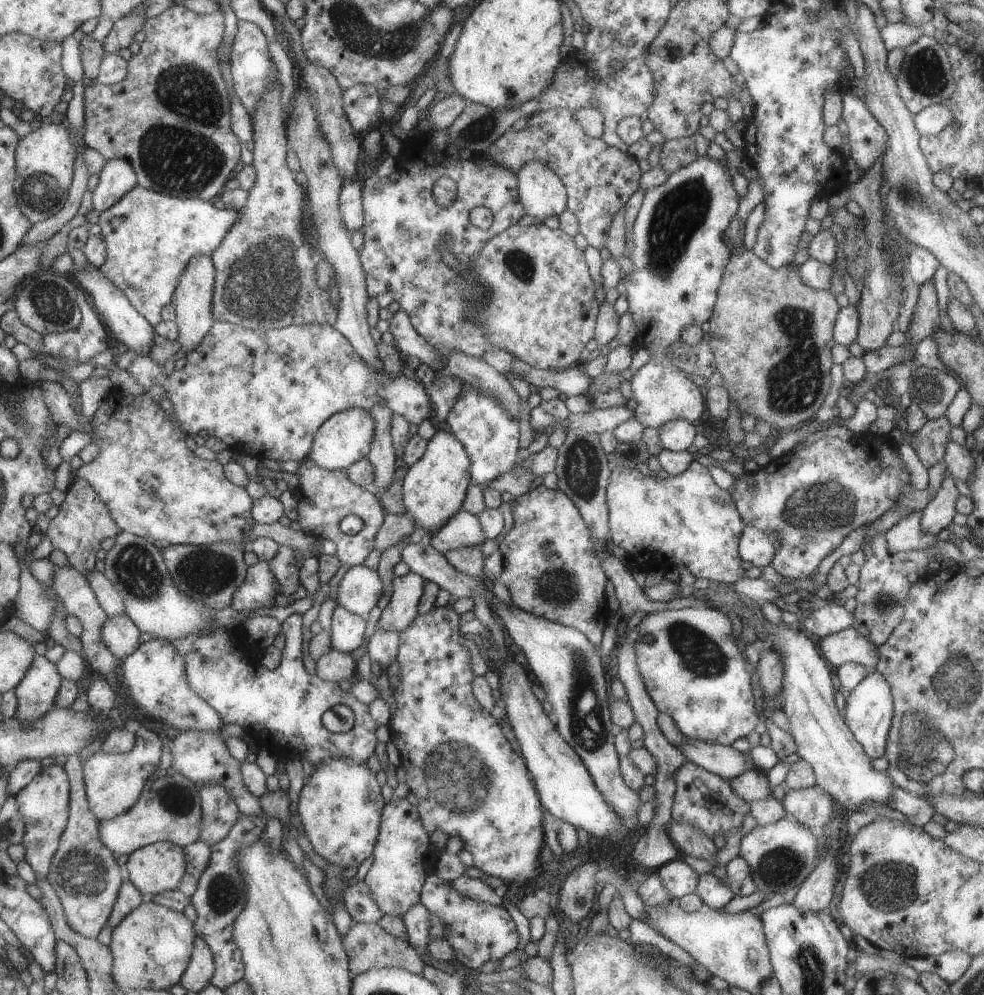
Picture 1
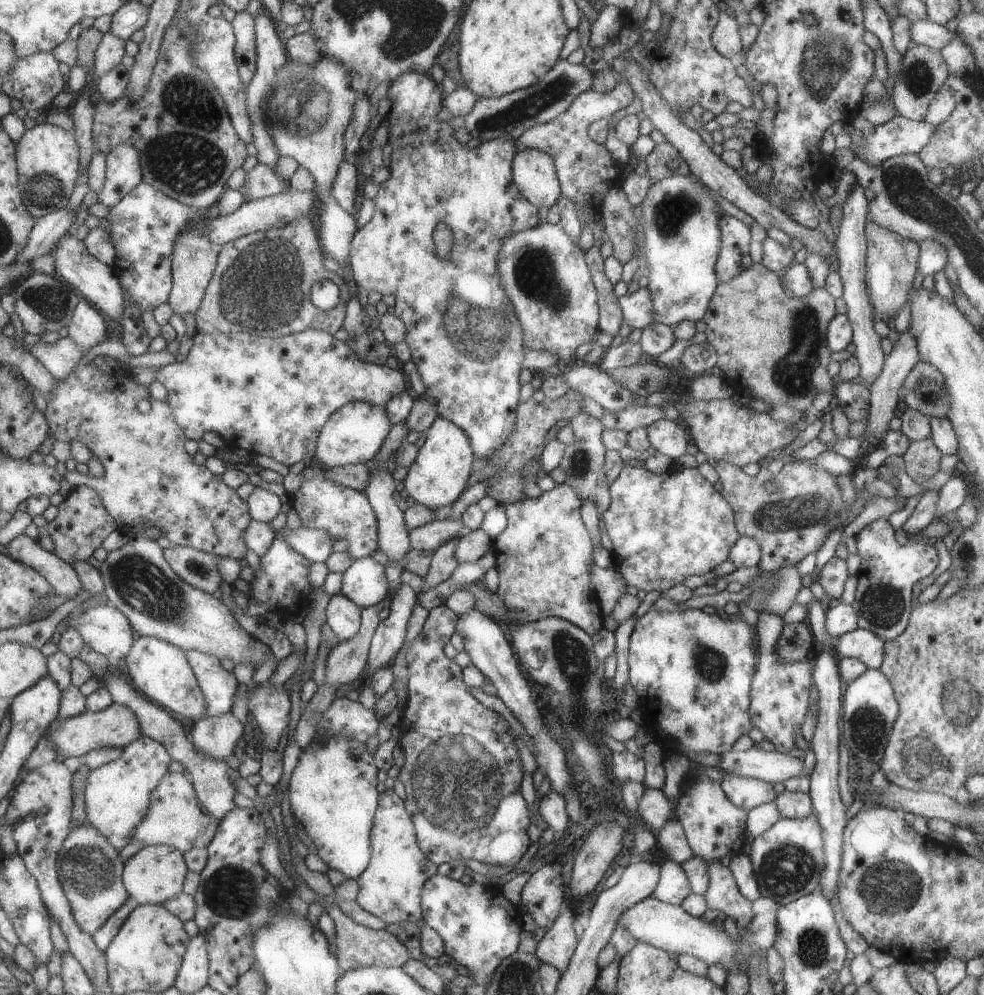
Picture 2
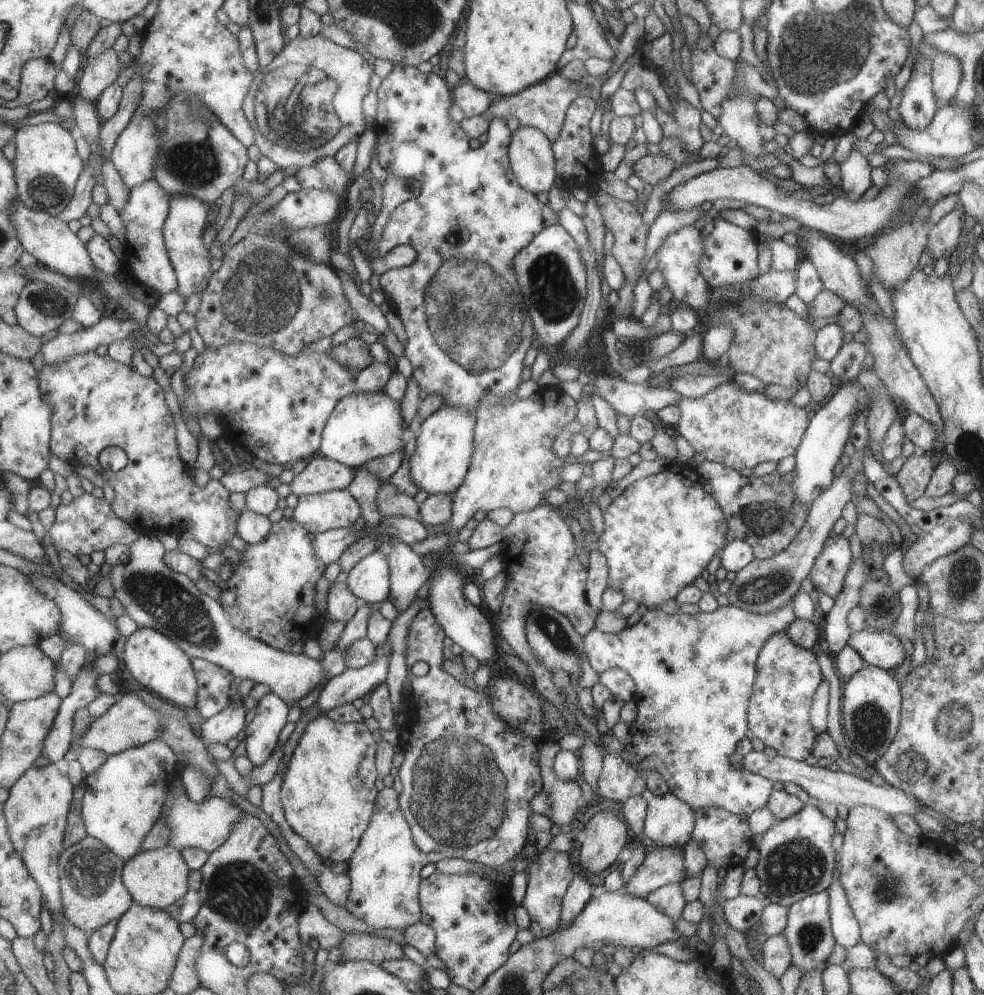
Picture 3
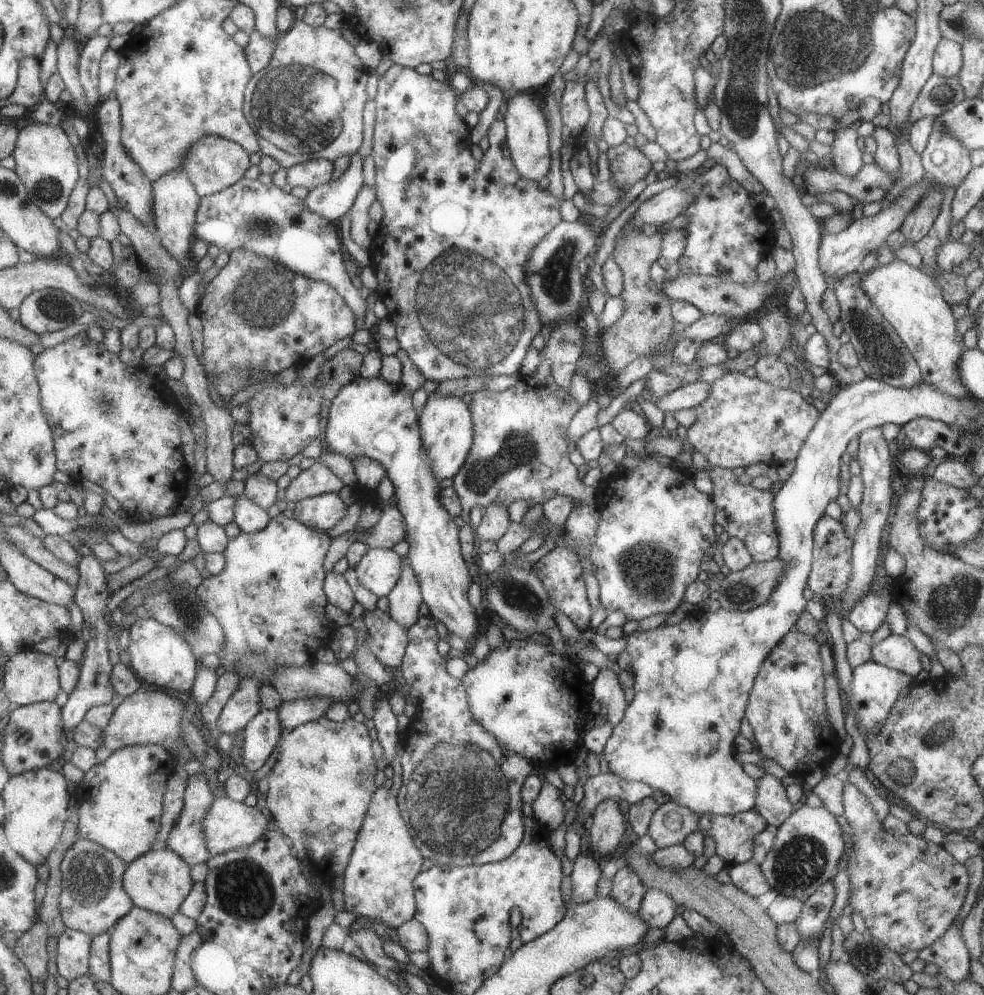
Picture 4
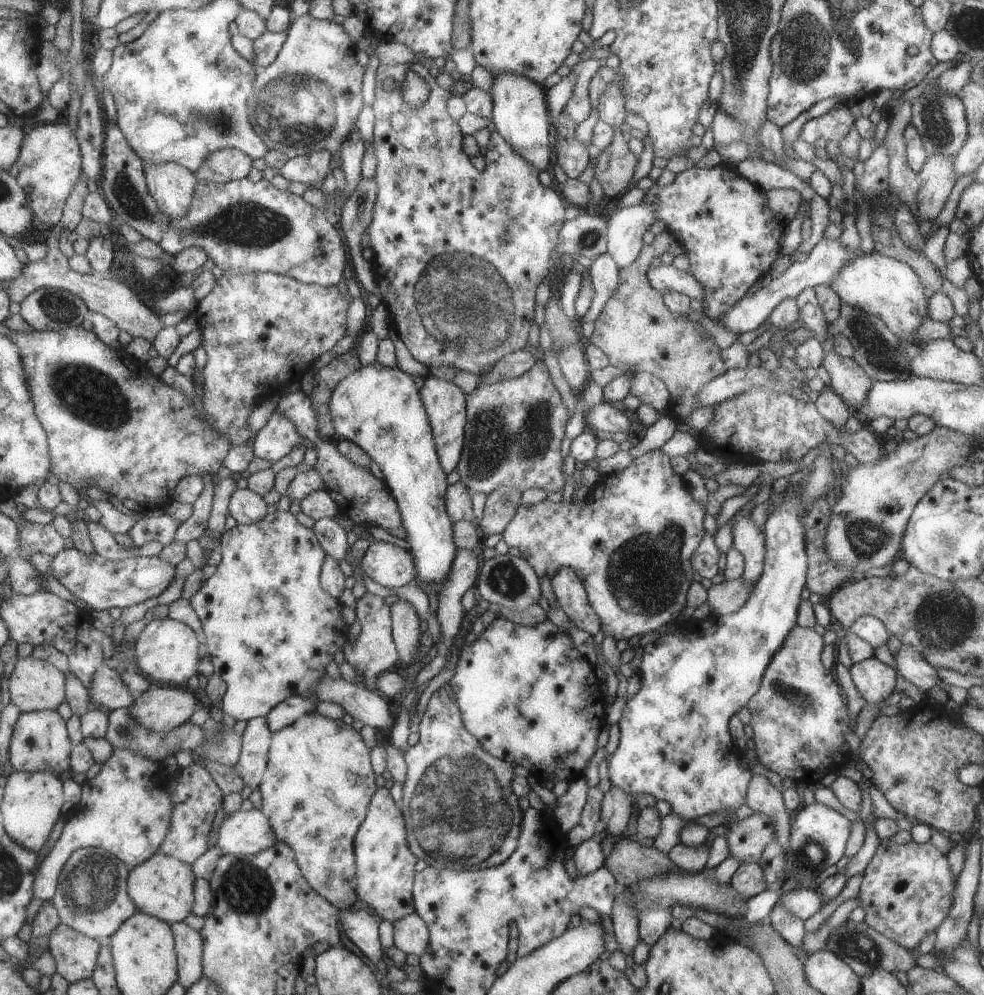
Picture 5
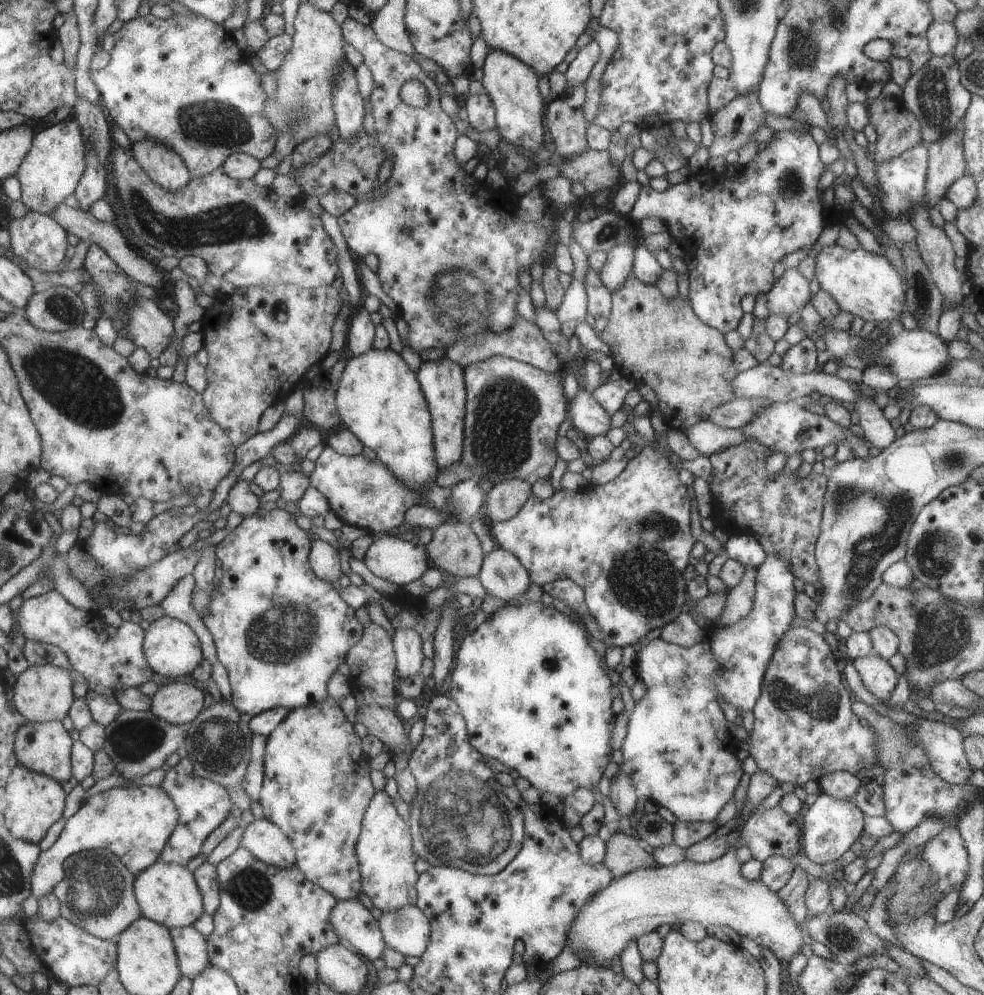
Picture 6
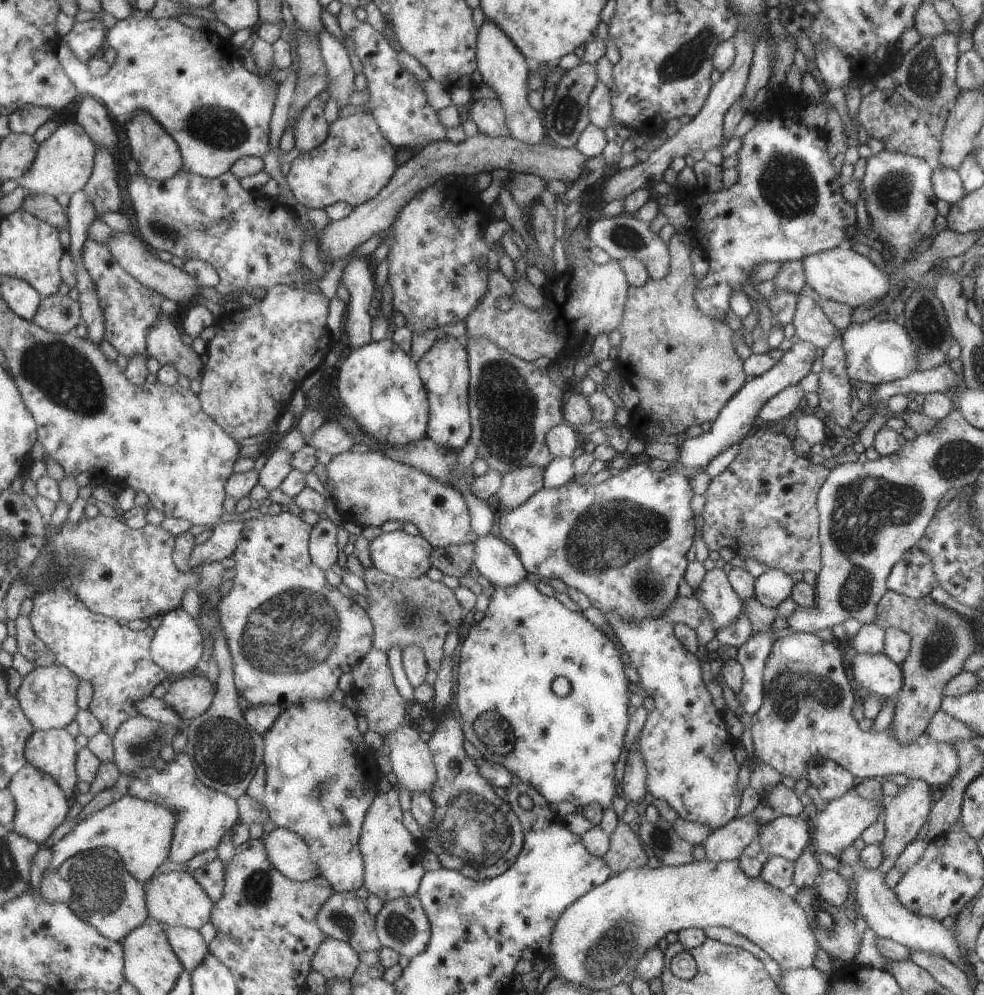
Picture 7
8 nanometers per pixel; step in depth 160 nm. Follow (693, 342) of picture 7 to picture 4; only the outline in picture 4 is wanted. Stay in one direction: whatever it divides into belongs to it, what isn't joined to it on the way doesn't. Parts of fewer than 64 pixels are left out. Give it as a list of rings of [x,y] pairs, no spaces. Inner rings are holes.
[[[626,223],[621,229],[621,232],[619,232],[619,236],[615,238],[615,246],[611,257],[622,272],[622,289],[619,296],[623,301],[624,309],[622,315],[612,325],[600,330],[600,351],[602,352],[603,361],[614,374],[623,370],[625,366],[633,362],[636,358],[649,357],[654,371],[678,378],[682,382],[682,385],[686,385],[700,380],[699,368],[703,365],[695,358],[688,364],[680,364],[671,356],[671,352],[674,350],[674,342],[670,341],[674,333],[671,329],[673,320],[670,313],[670,302],[672,300],[666,297],[661,291],[658,291],[653,280],[649,277],[649,266],[660,257],[661,241],[661,233],[653,232],[653,234],[647,235],[644,231],[633,229]]]

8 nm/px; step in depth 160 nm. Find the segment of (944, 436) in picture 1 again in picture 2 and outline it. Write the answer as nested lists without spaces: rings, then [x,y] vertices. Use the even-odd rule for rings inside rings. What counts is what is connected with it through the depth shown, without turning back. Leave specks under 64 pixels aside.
[[[930,436],[923,440],[909,441],[909,446],[902,456],[903,470],[920,487],[921,482],[931,478],[939,470],[941,456]]]

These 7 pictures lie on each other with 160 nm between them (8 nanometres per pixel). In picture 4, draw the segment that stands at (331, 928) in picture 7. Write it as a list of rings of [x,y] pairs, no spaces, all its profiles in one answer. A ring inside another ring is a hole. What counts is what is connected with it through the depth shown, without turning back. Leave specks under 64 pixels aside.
[[[349,926],[348,934],[353,939],[353,942],[359,946],[361,952],[365,955],[370,964],[375,964],[378,968],[383,966],[387,970],[392,970],[398,974],[402,974],[398,968],[398,962],[386,955],[382,949],[383,939],[377,935],[373,935],[373,930],[369,928],[361,928],[359,930],[351,929]]]

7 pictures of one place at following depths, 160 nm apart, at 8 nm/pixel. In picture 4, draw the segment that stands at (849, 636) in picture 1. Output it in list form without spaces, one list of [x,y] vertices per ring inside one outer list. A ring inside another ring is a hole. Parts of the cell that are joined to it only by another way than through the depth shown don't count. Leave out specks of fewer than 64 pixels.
[[[890,634],[881,642],[871,643],[871,661],[888,666],[890,669],[915,677],[921,672],[920,652],[902,635]]]

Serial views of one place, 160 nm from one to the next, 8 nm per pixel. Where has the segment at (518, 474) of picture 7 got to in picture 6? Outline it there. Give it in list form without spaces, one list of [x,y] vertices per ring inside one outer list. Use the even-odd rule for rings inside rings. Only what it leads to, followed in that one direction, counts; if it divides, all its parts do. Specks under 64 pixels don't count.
[[[513,479],[493,485],[486,494],[485,506],[489,524],[507,521],[521,508],[531,495],[531,484],[525,480]]]

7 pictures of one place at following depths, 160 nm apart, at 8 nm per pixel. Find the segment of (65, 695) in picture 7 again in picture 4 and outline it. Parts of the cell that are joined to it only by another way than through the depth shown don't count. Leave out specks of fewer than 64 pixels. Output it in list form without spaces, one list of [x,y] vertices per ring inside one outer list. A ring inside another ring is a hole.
[[[27,649],[13,655],[5,664],[4,670],[3,682],[15,707],[55,701],[62,691],[60,668],[58,660],[54,656]]]

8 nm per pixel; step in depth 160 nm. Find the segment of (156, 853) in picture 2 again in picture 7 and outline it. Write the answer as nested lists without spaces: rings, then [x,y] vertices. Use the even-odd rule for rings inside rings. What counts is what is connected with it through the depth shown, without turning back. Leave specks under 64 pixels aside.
[[[172,871],[159,874],[149,878],[149,881],[143,884],[148,918],[153,919],[156,923],[163,926],[181,926],[198,930],[203,924],[210,921],[213,903],[187,872]]]

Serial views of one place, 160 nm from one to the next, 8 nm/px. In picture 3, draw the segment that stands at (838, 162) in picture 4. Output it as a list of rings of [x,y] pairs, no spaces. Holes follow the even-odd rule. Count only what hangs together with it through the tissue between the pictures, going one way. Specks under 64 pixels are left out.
[[[853,146],[845,159],[839,164],[840,188],[847,195],[849,201],[857,201],[871,184],[871,166],[865,157]]]

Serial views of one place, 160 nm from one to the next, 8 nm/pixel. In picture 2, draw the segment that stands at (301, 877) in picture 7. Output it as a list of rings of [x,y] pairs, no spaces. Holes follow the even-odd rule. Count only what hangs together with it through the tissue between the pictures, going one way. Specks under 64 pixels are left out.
[[[173,772],[165,773],[161,783],[153,790],[148,814],[141,824],[136,826],[130,842],[137,841],[144,846],[172,846],[182,853],[193,847],[206,847],[217,832],[219,821],[211,817],[209,813],[201,812],[197,802],[194,788],[187,775]]]

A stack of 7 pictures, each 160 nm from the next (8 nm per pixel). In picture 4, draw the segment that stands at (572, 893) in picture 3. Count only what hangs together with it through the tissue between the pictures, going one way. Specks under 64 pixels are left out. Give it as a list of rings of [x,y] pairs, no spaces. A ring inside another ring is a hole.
[[[580,853],[572,860],[570,872],[572,900],[574,904],[584,903],[596,897],[595,885],[601,877],[599,866],[591,853]]]

